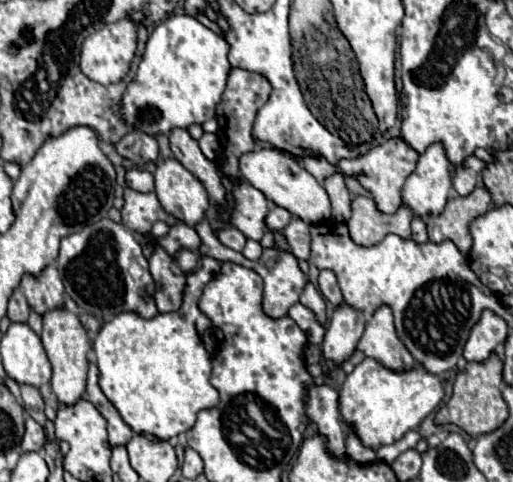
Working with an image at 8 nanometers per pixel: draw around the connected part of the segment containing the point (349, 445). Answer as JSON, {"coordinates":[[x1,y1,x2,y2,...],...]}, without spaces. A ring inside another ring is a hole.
{"coordinates":[[348,427,348,435,346,435,346,455,348,455,350,459,354,459,356,463,362,463,362,465,376,461,374,449,362,445,362,441,358,439,358,435,354,433,352,427]]}

